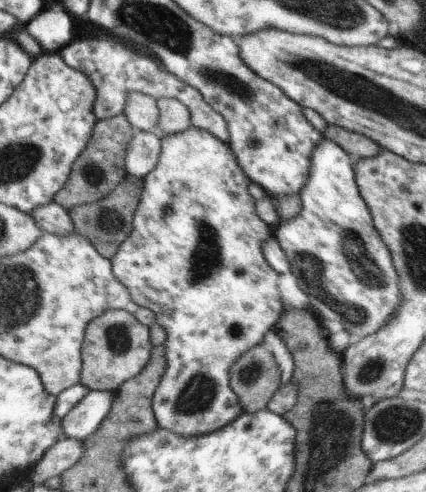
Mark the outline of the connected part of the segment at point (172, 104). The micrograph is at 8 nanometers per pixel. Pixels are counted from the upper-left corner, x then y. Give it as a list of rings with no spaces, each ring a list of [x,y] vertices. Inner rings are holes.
[[[162,97],[158,100],[159,121],[157,132],[160,136],[178,135],[188,131],[192,126],[192,116],[189,108],[175,98]]]

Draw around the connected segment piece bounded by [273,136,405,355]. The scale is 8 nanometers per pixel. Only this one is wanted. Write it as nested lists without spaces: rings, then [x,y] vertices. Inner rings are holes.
[[[323,136],[311,160],[310,180],[298,196],[300,211],[291,221],[278,224],[273,236],[288,257],[290,273],[297,278],[297,284],[310,298],[314,296],[312,310],[334,328],[330,332],[330,348],[341,355],[352,343],[381,331],[403,307],[405,294],[390,249],[376,230],[373,215],[362,198],[348,153]]]

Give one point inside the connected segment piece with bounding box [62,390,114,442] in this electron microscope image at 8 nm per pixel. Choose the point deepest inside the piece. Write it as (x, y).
(83, 419)

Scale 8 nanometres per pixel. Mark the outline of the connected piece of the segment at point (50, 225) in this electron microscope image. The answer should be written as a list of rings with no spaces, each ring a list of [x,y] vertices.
[[[56,202],[47,204],[45,207],[39,207],[30,216],[46,233],[53,235],[70,236],[75,233],[73,219],[67,209],[62,208]]]

